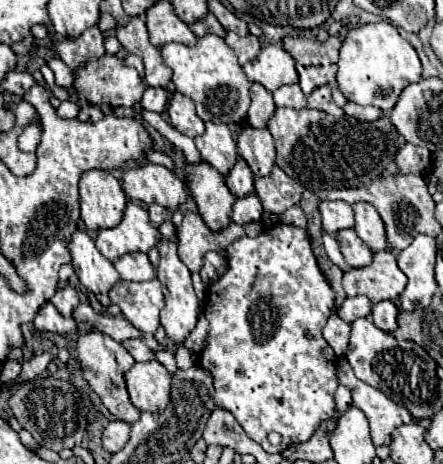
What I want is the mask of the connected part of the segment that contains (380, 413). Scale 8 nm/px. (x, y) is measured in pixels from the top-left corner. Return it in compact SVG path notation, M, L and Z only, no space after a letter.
M341 358L339 364L337 364L337 378L339 378L339 384L343 384L351 390L353 404L359 410L363 410L365 416L369 418L371 440L373 440L375 446L389 444L391 442L391 432L397 426L413 422L409 410L395 404L391 398L381 394L381 390L371 388L369 384L355 378L353 368L349 366L349 362L345 362L345 358Z

